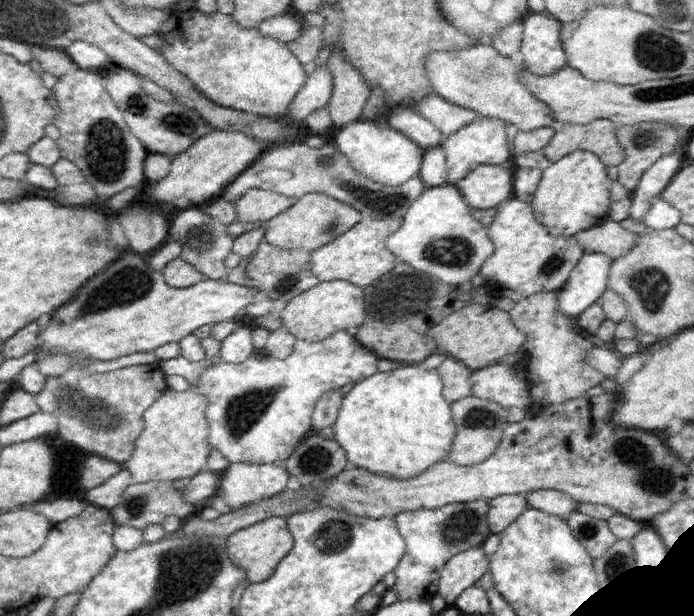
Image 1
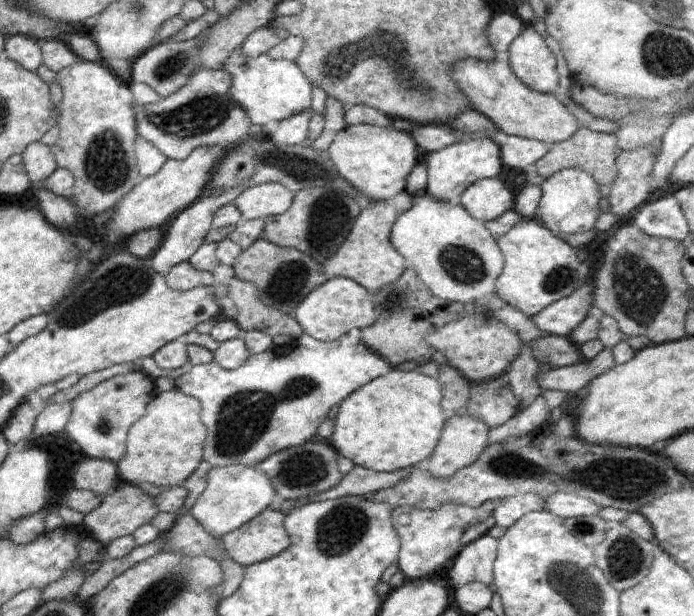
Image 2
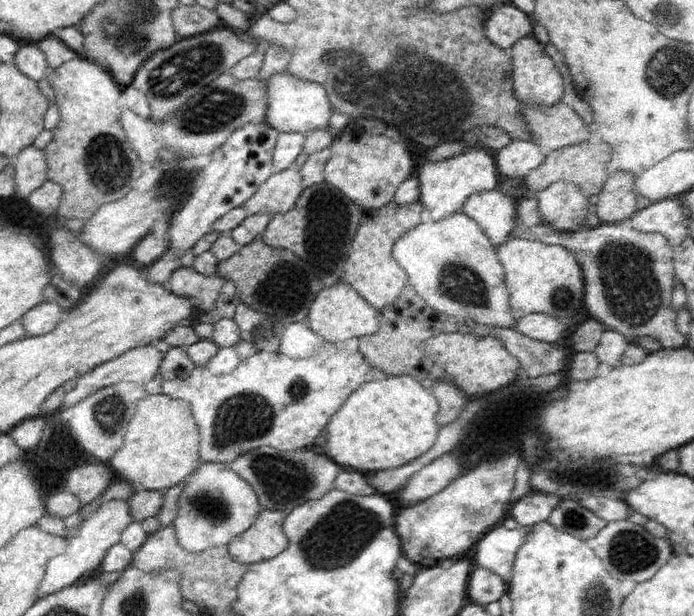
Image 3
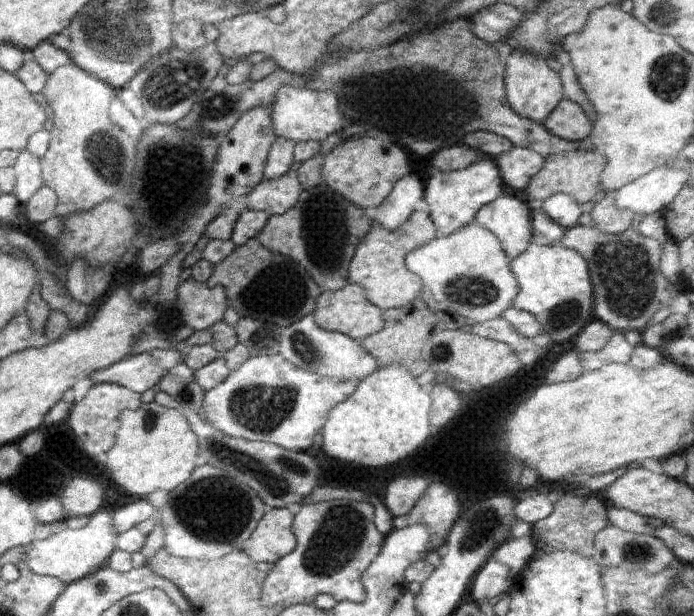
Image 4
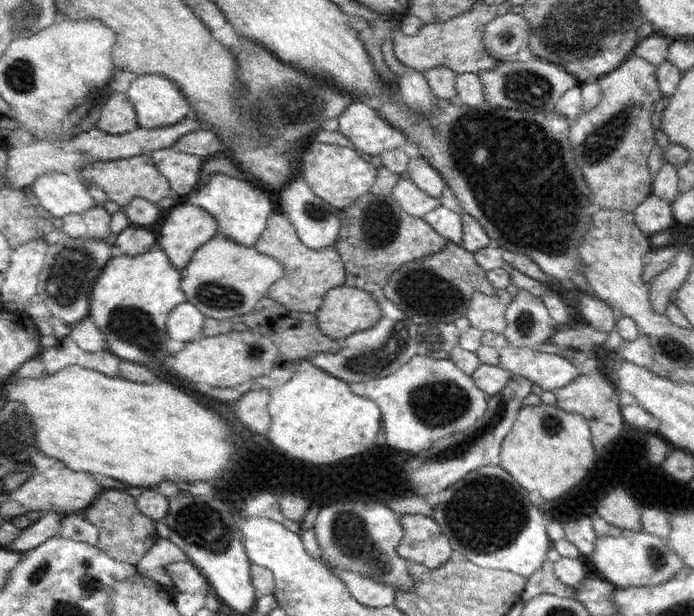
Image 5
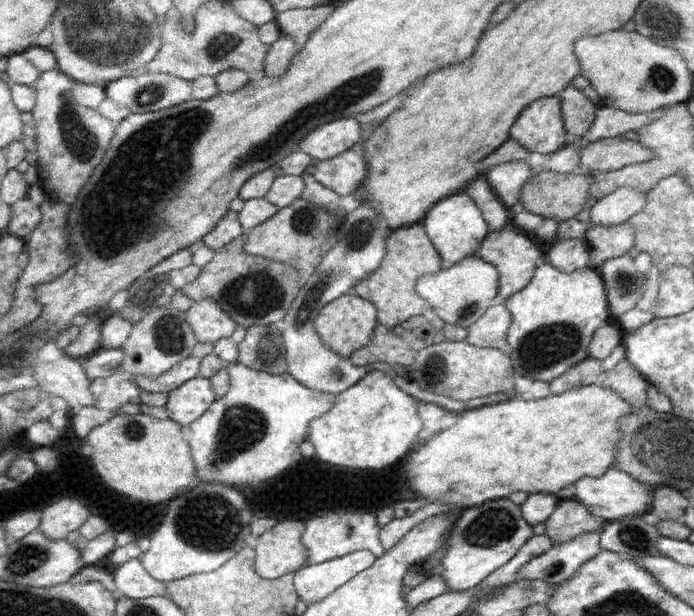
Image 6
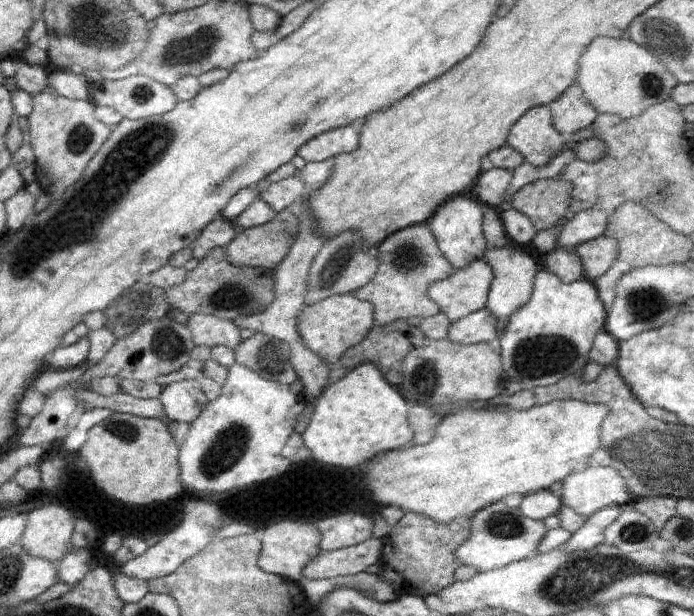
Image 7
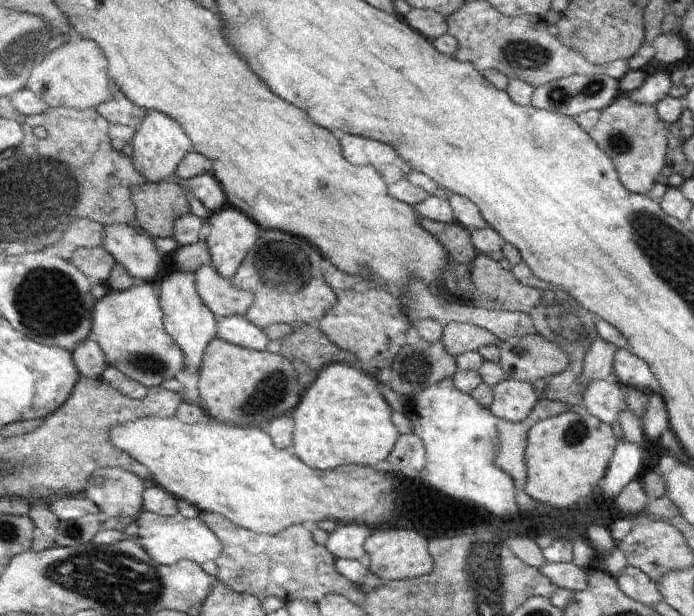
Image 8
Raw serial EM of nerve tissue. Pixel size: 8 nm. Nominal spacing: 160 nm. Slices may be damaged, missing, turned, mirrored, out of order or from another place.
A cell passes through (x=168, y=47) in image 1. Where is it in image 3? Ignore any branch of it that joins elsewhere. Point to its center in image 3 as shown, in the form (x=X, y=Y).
(x=377, y=53)

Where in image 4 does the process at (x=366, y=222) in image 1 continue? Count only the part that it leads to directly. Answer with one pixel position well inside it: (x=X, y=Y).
(x=379, y=266)

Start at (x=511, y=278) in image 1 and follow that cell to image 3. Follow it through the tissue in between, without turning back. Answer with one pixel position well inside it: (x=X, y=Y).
(x=544, y=280)

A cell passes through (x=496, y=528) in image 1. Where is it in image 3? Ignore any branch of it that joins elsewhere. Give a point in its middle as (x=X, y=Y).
(x=535, y=508)

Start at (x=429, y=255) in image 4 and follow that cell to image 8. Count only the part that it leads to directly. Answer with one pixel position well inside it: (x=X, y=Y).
(x=216, y=294)

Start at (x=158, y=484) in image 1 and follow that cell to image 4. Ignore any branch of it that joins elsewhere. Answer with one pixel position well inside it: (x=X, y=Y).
(x=73, y=555)

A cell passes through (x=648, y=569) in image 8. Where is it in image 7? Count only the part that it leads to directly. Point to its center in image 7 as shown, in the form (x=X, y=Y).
(x=47, y=536)

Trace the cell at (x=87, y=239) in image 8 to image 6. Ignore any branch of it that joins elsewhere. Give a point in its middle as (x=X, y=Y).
(x=677, y=224)

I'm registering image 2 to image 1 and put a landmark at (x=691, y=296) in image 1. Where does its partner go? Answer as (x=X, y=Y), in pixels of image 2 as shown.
(x=689, y=308)

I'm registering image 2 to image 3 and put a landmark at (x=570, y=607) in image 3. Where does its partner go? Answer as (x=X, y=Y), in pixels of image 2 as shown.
(x=566, y=611)

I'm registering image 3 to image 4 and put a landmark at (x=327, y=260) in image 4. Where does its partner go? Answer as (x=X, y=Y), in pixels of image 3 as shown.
(x=325, y=261)

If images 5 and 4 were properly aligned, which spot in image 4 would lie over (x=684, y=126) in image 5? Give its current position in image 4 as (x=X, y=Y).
(x=9, y=129)

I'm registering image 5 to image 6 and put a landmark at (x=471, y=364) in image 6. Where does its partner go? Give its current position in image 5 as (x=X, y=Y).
(x=223, y=358)

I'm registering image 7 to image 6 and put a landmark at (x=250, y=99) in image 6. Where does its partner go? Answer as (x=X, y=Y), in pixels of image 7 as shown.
(x=250, y=98)

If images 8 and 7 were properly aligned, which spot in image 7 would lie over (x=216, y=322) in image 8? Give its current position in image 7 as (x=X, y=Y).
(x=477, y=322)

